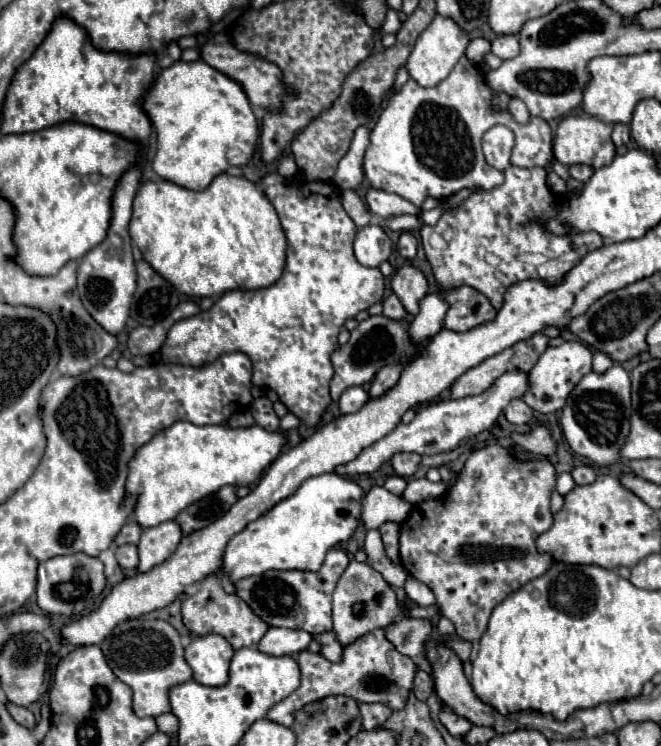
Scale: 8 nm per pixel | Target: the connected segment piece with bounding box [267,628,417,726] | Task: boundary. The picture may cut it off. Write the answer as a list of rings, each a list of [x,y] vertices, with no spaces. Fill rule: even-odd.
[[[377,628],[373,632],[367,632],[365,636],[357,638],[353,644],[345,646],[341,662],[329,662],[321,654],[313,654],[309,650],[303,650],[303,652],[299,652],[297,664],[301,668],[299,688],[291,696],[287,696],[279,704],[275,704],[267,714],[269,720],[283,724],[283,726],[291,726],[295,720],[295,714],[305,704],[323,700],[331,694],[333,696],[343,694],[347,698],[353,698],[359,704],[363,704],[363,702],[377,704],[379,702],[379,704],[387,706],[389,710],[397,712],[397,710],[405,708],[409,692],[413,688],[413,678],[417,674],[415,662],[409,656],[397,652],[397,648],[387,640],[385,628]]]

